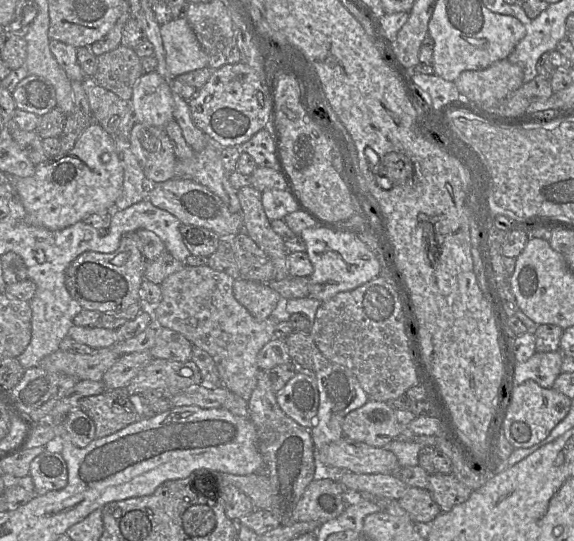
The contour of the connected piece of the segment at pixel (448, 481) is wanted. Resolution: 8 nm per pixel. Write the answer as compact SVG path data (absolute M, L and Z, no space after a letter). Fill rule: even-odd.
M431 474L427 489L441 512L448 512L470 497L472 490L461 483L453 474Z

